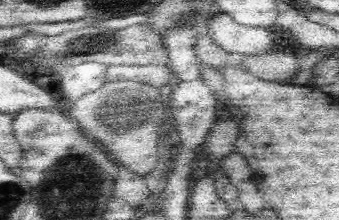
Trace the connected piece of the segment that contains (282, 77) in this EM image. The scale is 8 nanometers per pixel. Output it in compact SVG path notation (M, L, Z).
M281 51L257 56L241 56L241 64L257 78L264 81L287 82L299 72L299 59Z

